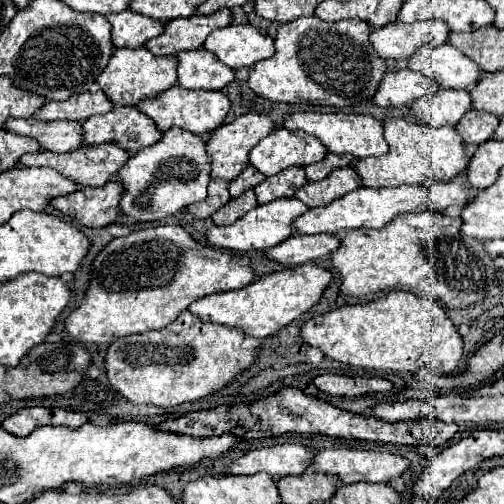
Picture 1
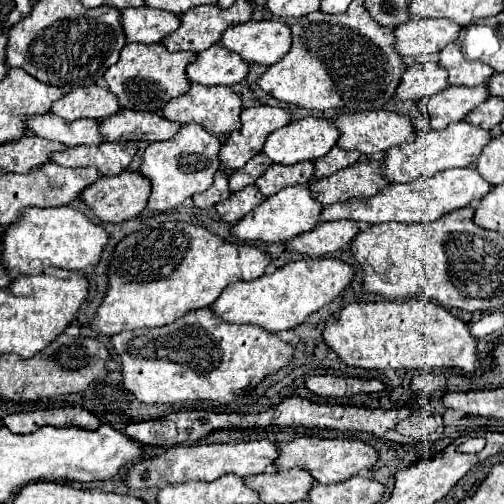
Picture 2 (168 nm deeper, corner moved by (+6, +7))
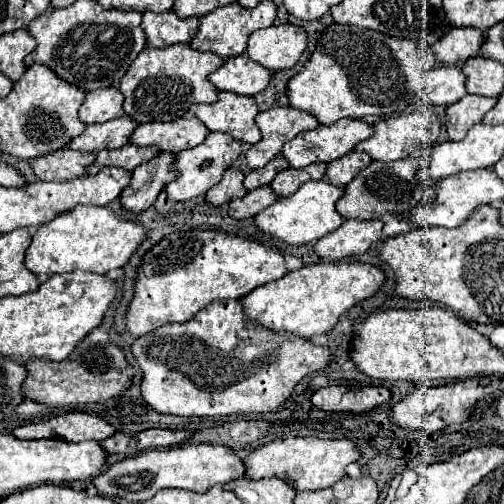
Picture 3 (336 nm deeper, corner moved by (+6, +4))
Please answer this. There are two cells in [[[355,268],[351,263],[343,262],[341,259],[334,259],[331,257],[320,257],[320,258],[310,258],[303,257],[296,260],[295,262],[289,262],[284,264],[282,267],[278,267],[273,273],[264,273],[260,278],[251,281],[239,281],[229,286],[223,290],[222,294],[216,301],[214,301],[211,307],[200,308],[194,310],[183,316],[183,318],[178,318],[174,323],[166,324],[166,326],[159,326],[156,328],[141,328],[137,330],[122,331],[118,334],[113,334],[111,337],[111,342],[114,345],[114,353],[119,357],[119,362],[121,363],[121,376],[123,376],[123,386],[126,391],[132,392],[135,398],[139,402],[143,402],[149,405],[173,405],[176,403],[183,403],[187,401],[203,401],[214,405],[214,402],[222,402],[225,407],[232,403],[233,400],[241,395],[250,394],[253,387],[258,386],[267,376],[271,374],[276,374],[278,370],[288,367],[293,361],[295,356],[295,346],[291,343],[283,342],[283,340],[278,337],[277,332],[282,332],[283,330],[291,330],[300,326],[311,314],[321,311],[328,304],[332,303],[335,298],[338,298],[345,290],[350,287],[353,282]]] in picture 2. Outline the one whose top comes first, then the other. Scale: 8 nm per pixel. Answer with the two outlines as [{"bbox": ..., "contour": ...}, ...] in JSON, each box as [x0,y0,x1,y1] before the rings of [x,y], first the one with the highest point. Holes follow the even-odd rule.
[{"bbox":[211,256,355,333],"contour":[[[304,256],[278,267],[273,273],[264,273],[256,280],[226,286],[211,308],[222,320],[233,324],[256,325],[274,333],[291,330],[343,294],[355,278],[354,270],[351,263],[341,259]]]},{"bbox":[111,307,295,407],"contour":[[[211,307],[200,308],[194,310],[183,316],[183,318],[178,318],[174,323],[166,324],[166,326],[159,326],[156,328],[141,328],[137,330],[122,331],[118,334],[113,334],[111,337],[111,342],[114,345],[114,353],[119,357],[119,362],[121,363],[121,376],[123,376],[123,386],[126,391],[132,392],[135,398],[139,402],[143,402],[149,405],[173,405],[176,403],[183,403],[187,401],[203,401],[214,405],[214,402],[222,402],[225,407],[232,403],[233,400],[241,395],[250,394],[253,387],[258,386],[267,376],[271,374],[276,374],[278,370],[288,367],[293,361],[295,356],[295,346],[291,343],[283,342],[283,340],[278,337],[278,334],[274,332],[269,332],[264,328],[260,328],[256,325],[240,325],[227,322],[227,320],[222,320],[212,311]]]}]

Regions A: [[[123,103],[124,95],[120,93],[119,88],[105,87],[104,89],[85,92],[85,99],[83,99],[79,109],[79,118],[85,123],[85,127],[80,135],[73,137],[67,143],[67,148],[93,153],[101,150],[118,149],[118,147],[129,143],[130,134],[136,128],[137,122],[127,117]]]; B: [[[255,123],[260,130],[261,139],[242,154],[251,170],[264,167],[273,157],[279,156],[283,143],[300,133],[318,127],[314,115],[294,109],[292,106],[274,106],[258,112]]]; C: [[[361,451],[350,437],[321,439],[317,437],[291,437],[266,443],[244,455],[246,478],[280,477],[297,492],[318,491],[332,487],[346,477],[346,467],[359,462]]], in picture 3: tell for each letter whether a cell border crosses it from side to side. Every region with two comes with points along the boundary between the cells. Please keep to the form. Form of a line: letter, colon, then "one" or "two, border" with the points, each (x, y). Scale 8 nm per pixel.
A: two, border (125, 115), (101, 122), (85, 124)
B: one
C: one

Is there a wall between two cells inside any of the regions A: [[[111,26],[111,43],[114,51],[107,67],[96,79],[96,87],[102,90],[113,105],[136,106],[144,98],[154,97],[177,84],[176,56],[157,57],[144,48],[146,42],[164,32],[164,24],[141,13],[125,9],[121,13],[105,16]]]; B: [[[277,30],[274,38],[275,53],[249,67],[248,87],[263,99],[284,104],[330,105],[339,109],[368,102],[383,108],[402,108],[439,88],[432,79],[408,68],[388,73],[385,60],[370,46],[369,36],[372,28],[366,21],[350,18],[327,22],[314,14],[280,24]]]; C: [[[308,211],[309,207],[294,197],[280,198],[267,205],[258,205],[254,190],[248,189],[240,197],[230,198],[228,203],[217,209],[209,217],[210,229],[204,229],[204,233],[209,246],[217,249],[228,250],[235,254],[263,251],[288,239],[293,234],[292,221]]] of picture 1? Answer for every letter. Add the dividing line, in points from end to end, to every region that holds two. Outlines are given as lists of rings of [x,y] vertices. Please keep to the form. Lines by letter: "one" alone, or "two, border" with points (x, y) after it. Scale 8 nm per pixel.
A: two, border (143, 46), (137, 48), (114, 48)
B: two, border (386, 71), (369, 99), (370, 101)
C: two, border (258, 205), (229, 224), (210, 225)

